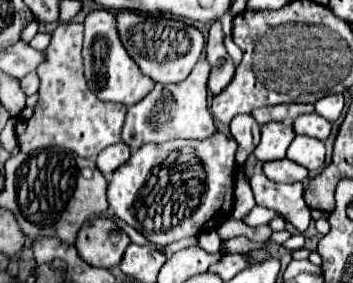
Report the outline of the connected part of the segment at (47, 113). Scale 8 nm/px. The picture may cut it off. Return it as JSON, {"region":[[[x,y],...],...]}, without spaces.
{"region":[[[76,21],[60,23],[52,33],[52,43],[46,49],[46,61],[36,69],[42,79],[38,91],[40,99],[32,113],[28,117],[20,115],[16,123],[16,139],[22,153],[46,147],[64,147],[80,157],[94,159],[104,147],[122,141],[126,105],[104,103],[90,91],[82,65],[82,39],[84,25]]]}

